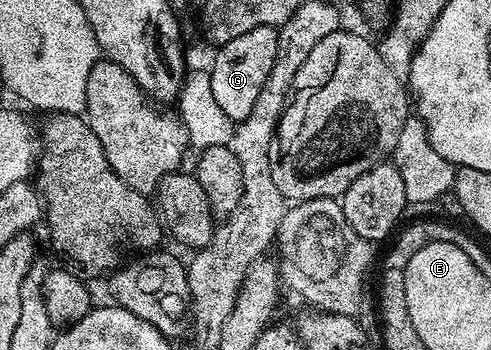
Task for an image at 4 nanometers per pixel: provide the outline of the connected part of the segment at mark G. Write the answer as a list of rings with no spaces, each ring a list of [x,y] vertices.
[[[271,24],[254,26],[254,30],[246,30],[246,34],[238,34],[238,38],[215,49],[216,57],[213,58],[212,69],[207,75],[210,78],[210,90],[214,90],[214,98],[218,106],[222,106],[222,114],[226,114],[226,118],[239,122],[254,110],[254,102],[270,78],[270,70],[274,70],[279,37],[279,31]]]

